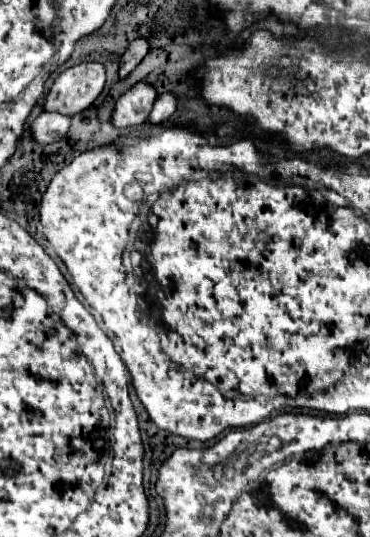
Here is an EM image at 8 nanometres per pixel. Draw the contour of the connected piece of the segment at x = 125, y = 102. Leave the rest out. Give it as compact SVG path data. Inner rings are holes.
M149 81L135 83L125 95L115 103L113 125L115 127L133 127L145 123L157 101L157 91Z

